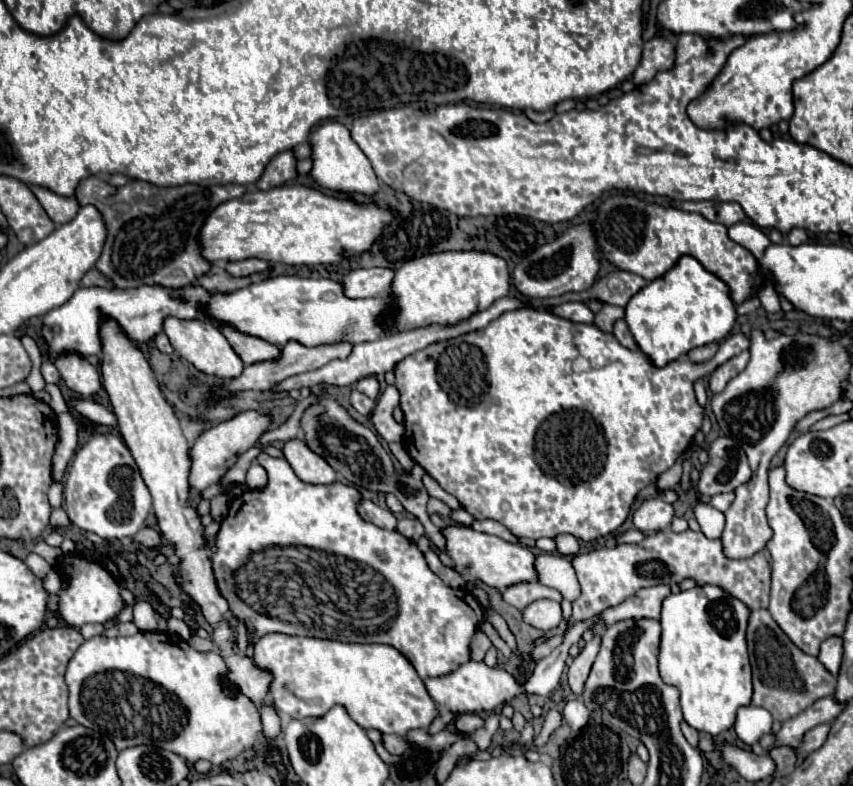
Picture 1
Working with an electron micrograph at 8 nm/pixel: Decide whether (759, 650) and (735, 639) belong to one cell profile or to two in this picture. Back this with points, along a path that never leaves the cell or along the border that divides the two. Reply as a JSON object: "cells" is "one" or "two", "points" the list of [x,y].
{"cells":"two","points":[[751,610],[746,630],[747,651],[749,652],[749,659],[751,664]]}

